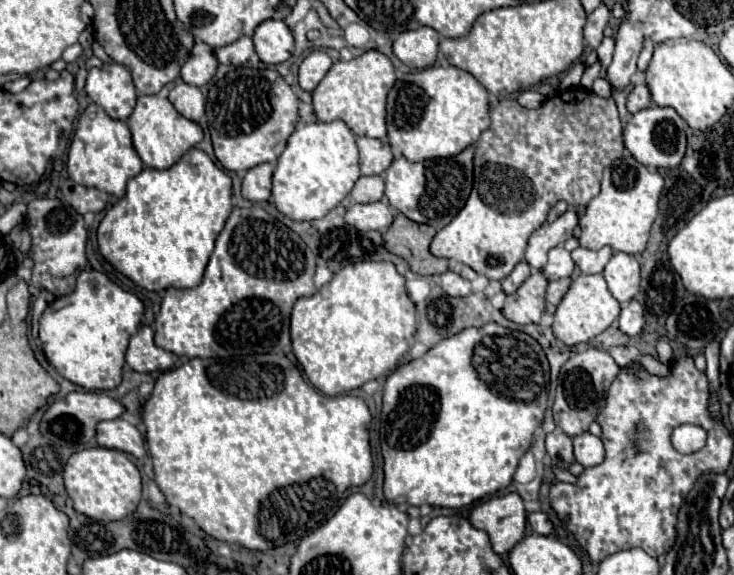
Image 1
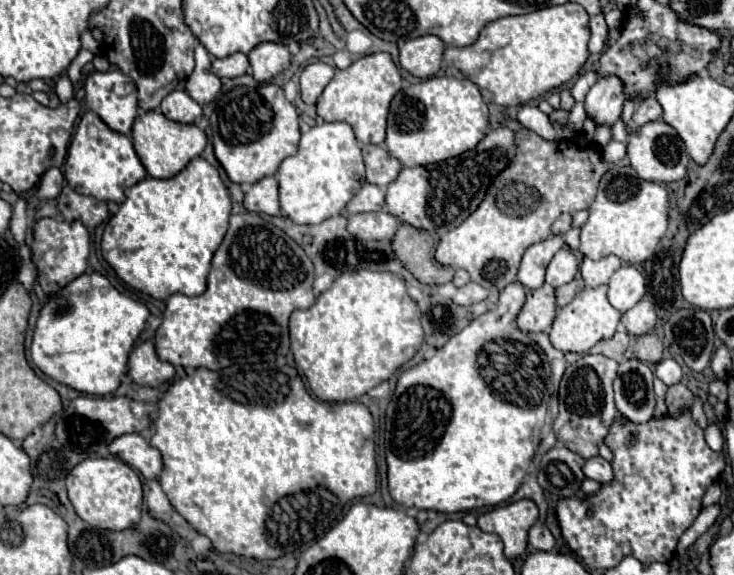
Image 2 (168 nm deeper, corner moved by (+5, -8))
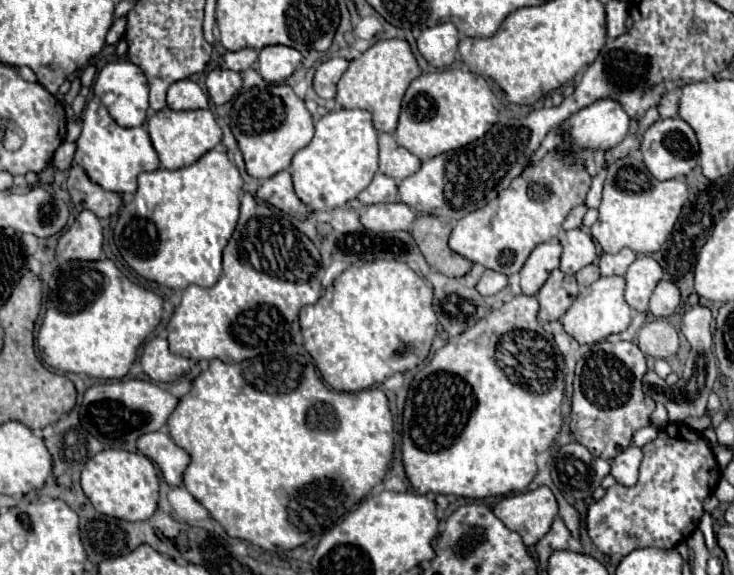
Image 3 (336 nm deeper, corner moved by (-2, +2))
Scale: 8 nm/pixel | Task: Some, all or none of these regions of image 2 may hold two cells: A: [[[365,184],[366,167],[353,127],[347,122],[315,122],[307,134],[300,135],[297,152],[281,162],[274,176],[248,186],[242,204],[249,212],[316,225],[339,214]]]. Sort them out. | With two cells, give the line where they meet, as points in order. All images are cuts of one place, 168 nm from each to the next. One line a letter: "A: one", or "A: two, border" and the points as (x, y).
A: two, border (274, 176), (278, 187), (278, 200), (282, 216)

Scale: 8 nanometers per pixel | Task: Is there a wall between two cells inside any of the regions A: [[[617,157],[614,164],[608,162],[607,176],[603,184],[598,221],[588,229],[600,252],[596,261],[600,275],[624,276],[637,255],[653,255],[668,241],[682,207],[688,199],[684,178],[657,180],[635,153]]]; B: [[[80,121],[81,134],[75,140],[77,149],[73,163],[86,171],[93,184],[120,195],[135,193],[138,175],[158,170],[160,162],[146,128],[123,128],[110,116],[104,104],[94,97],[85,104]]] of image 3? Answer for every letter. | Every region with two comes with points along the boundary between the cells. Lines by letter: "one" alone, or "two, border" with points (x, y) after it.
A: two, border (600, 252), (614, 253), (622, 247), (629, 247), (637, 254)
B: one

